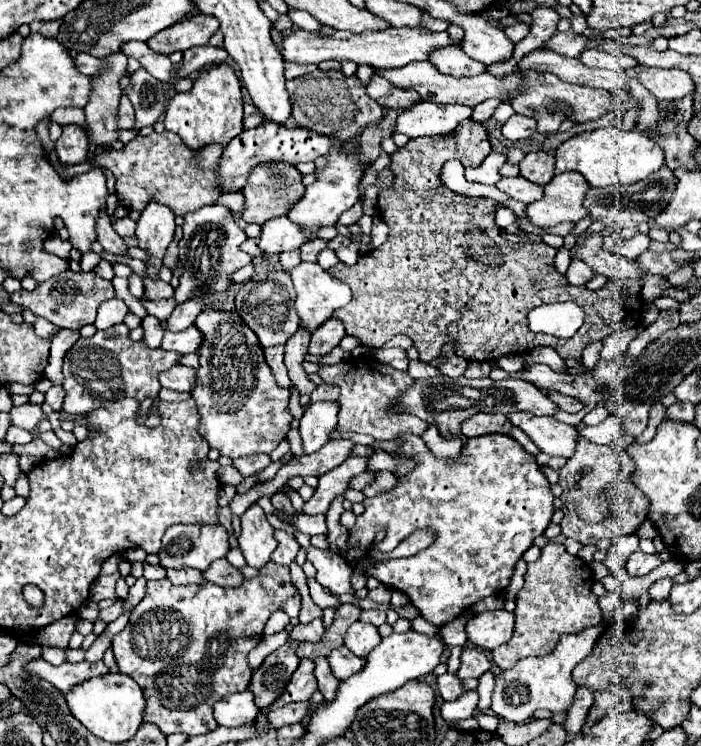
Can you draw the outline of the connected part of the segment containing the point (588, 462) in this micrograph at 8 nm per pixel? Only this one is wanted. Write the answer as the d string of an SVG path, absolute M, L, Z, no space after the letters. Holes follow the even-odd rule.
M578 434L576 452L560 468L560 486L562 486L560 500L562 500L562 512L564 512L564 518L560 522L562 534L576 538L582 544L596 544L600 538L614 540L618 536L634 534L646 520L648 498L644 498L644 492L640 492L636 486L632 486L632 472L634 472L634 460L628 456L626 448L618 446L618 452L616 452L612 448L612 444L600 446ZM604 490L610 494L610 510L606 512L606 516L598 522L588 522L588 520L580 518L576 512L576 504L582 498L596 498Z

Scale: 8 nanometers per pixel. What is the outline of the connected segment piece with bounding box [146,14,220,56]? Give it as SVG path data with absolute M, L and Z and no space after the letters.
M196 14L196 16L186 18L186 20L170 26L170 28L160 30L146 44L154 52L160 52L164 56L170 56L172 52L184 52L188 48L208 44L210 36L218 28L220 28L220 24L216 22L216 18L204 16L204 14Z

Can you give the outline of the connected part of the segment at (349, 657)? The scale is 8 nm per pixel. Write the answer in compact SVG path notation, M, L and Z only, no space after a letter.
M340 646L330 652L328 664L332 668L332 674L338 680L346 680L346 678L354 676L356 672L360 672L360 668L364 668L364 658L358 658L346 646Z

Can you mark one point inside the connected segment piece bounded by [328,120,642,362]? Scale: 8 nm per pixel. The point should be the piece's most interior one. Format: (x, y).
(425, 282)

